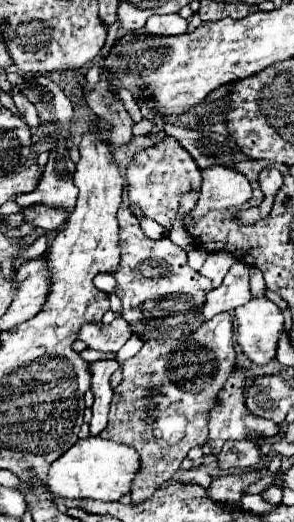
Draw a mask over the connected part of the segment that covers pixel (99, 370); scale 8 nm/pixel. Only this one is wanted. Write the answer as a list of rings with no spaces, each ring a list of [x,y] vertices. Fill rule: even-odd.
[[[101,359],[95,363],[89,363],[89,369],[91,369],[91,391],[95,395],[93,419],[89,427],[91,427],[91,435],[99,435],[107,425],[109,403],[113,397],[113,391],[109,387],[109,377],[119,369],[119,363],[115,359]]]

